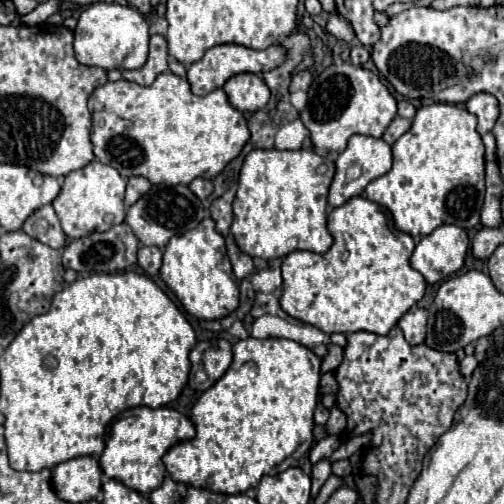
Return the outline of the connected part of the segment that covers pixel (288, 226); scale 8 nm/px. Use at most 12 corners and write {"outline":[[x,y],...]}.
{"outline":[[254,149],[234,199],[236,245],[258,259],[334,243],[334,163]]}

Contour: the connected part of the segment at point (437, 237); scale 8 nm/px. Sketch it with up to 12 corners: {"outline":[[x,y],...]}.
{"outline":[[440,225],[410,265],[434,285],[464,267],[468,233]]}

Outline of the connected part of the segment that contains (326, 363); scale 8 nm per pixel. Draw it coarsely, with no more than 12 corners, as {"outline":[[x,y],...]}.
{"outline":[[330,345],[322,359],[322,373],[334,371],[344,359],[338,345]]}

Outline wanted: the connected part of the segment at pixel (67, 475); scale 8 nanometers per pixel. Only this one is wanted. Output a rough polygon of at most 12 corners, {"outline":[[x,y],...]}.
{"outline":[[96,457],[52,469],[60,499],[86,503],[102,491]]}

